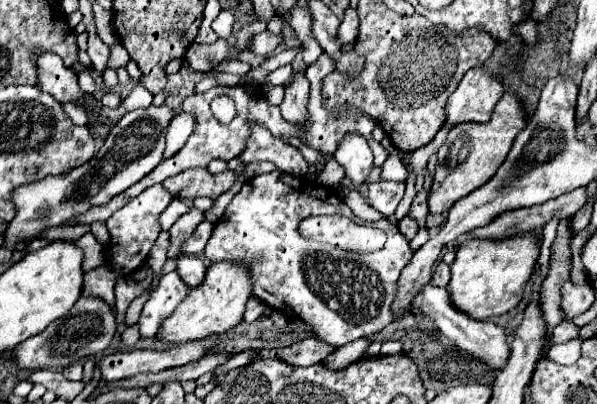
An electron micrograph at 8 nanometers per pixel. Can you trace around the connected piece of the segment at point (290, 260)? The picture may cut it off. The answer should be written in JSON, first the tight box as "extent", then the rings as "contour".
{"extent":[205,168,413,348],"contour":[[[275,168],[273,172],[259,174],[243,184],[241,192],[231,200],[223,216],[215,223],[209,244],[205,246],[205,256],[211,262],[229,260],[235,264],[245,264],[251,270],[253,294],[257,298],[261,298],[273,310],[283,312],[289,320],[297,322],[305,332],[311,332],[319,336],[323,342],[339,348],[347,342],[381,332],[393,320],[389,304],[393,302],[393,296],[397,292],[397,278],[413,258],[413,252],[405,236],[401,236],[401,232],[397,232],[397,226],[387,218],[375,222],[377,228],[381,228],[387,234],[385,246],[377,252],[361,254],[361,252],[331,248],[329,244],[321,242],[307,242],[297,232],[297,226],[307,216],[321,216],[321,214],[341,214],[361,224],[361,220],[343,204],[343,200],[331,194],[327,188],[323,190],[323,186],[307,182],[307,178],[299,178]]]}

